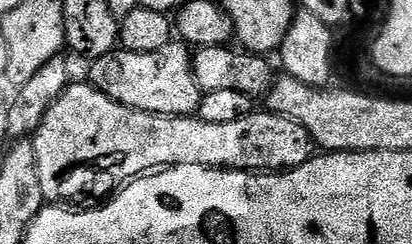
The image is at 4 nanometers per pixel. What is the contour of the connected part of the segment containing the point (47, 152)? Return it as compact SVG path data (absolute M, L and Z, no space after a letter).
M75 81L68 86L63 96L51 106L49 113L43 118L42 125L33 136L33 142L44 200L58 201L63 205L94 204L104 197L114 196L117 189L141 175L169 167L201 165L232 171L278 173L284 169L300 167L317 154L315 138L309 133L309 129L305 129L305 125L284 115L274 115L266 109L257 109L249 117L241 117L241 121L212 125L198 117L154 115L126 107L113 101L87 81Z

